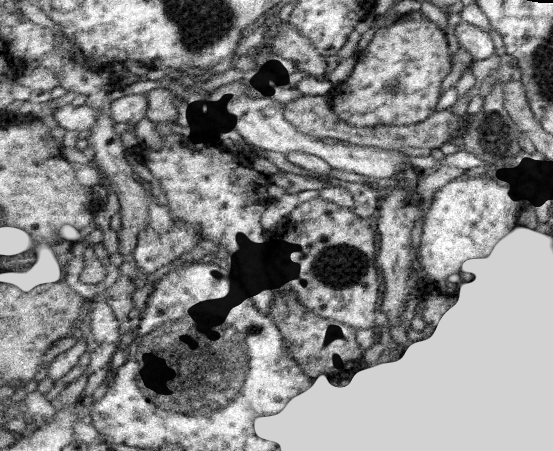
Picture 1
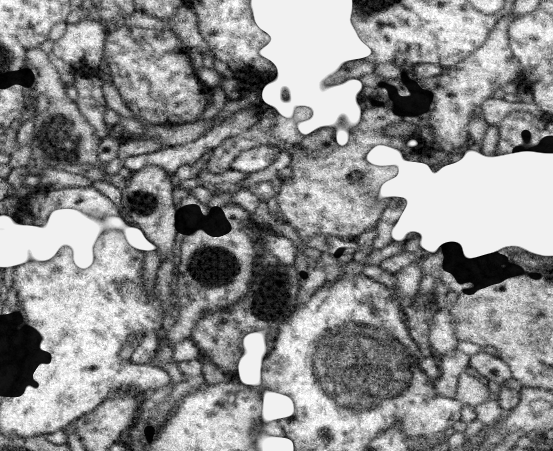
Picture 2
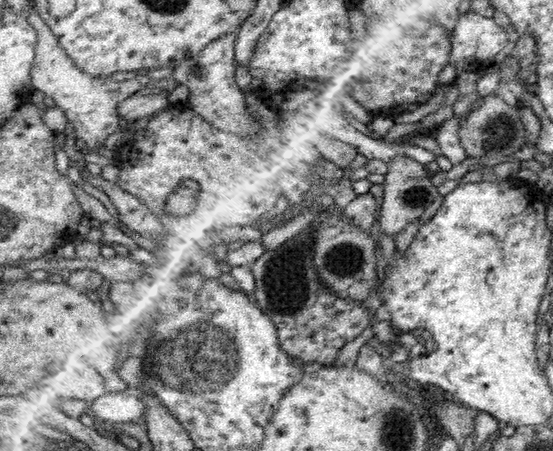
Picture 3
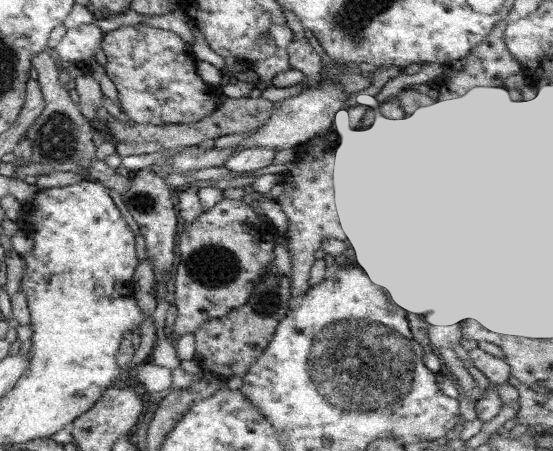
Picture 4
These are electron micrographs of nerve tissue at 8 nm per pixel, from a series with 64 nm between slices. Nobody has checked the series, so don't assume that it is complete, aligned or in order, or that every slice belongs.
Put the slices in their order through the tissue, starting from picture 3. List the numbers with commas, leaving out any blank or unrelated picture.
3, 2, 4, 1

